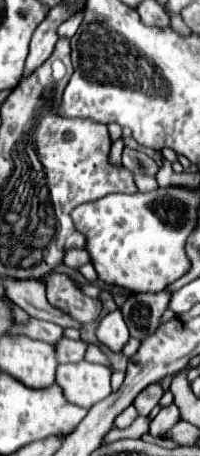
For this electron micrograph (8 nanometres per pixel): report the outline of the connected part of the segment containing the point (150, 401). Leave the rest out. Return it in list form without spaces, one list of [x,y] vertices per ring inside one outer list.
[[[155,383],[149,385],[147,389],[143,389],[143,391],[135,397],[135,401],[133,401],[137,413],[143,415],[143,417],[147,417],[147,415],[151,413],[151,409],[159,403],[161,395],[163,395],[163,389],[161,389],[159,385],[155,385]]]

